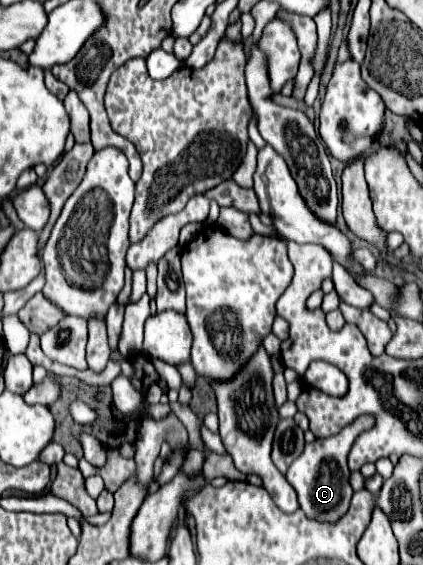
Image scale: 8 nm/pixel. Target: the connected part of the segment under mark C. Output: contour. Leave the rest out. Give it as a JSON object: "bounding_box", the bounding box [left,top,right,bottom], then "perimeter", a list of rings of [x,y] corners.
{"bounding_box":[286,417,372,521],"perimeter":[[[360,417],[356,419],[356,423],[344,427],[338,435],[332,435],[326,439],[314,439],[312,443],[304,445],[302,455],[288,467],[286,479],[300,493],[300,509],[308,517],[318,521],[338,521],[348,511],[350,499],[354,493],[348,483],[348,477],[350,477],[350,469],[346,463],[348,449],[352,447],[356,433],[370,427],[372,427],[372,417]]]}

